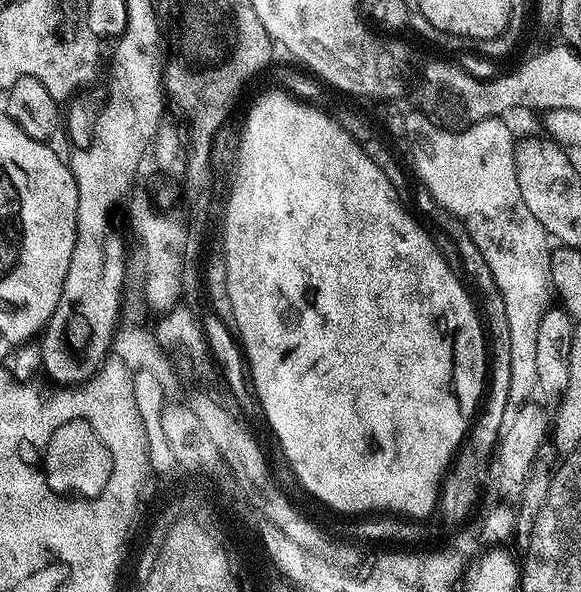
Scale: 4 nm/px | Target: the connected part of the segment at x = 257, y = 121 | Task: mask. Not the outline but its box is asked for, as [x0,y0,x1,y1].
[223,90,487,521]

